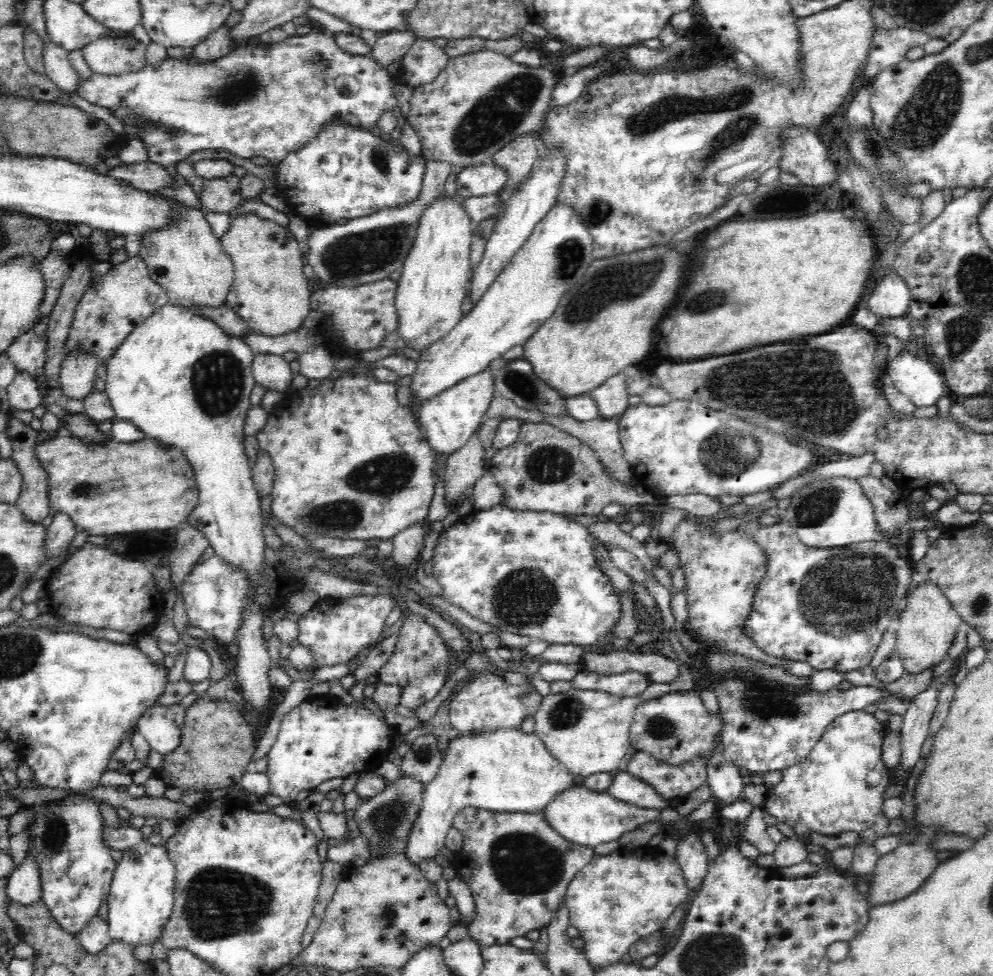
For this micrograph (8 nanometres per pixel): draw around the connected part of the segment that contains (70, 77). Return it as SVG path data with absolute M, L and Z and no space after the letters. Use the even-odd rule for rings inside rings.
M50 41L43 45L42 54L46 76L57 84L61 92L76 93L78 74L68 61L68 51Z

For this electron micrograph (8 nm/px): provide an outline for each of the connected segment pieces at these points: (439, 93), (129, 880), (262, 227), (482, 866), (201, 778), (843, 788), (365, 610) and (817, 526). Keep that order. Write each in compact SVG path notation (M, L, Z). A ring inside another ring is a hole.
M478 51L449 59L446 68L432 82L415 87L406 120L418 133L425 160L452 163L452 172L470 165L484 164L498 149L511 140L528 133L536 133L545 123L546 112L552 107L553 90L560 78L544 67L532 68L518 64L499 52Z
M147 840L122 851L122 859L117 862L110 884L108 896L109 935L114 941L122 941L133 947L138 944L152 945L161 938L163 924L170 918L174 906L175 866L163 845L152 845Z
M245 213L231 219L227 231L219 238L233 264L234 278L225 305L246 321L251 330L264 336L282 336L296 332L310 313L310 291L303 272L304 247L288 229L256 214Z
M464 808L453 821L453 828L462 833L463 847L455 854L457 875L470 891L475 915L466 925L468 938L479 946L502 946L516 936L526 936L530 930L540 930L550 924L560 904L564 904L571 880L593 859L594 849L573 844L558 835L543 819L543 812L491 812L483 808ZM526 896L536 896L536 906L522 906Z
M195 700L185 710L177 748L164 756L164 770L155 773L169 787L189 792L208 792L216 796L227 788L239 785L256 751L256 728L244 720L238 704L221 700Z
M864 709L838 716L825 728L820 740L804 761L782 771L780 783L768 790L763 810L777 821L792 826L797 833L800 832L800 840L806 843L811 843L808 836L803 836L807 831L818 832L824 836L839 836L842 832L854 830L858 832L860 842L866 844L873 844L877 838L890 835L890 821L882 813L882 805L886 802L882 794L890 786L889 770L882 761L884 735L883 723L872 713L866 714Z
M358 594L347 597L326 597L326 600L319 599L312 607L301 614L298 619L298 638L296 645L305 646L314 654L313 662L319 668L322 666L336 666L344 664L354 658L362 648L366 648L370 642L378 640L385 629L386 617L395 604L397 598L392 595L370 595Z
M846 476L832 477L822 480L812 480L800 490L790 494L791 504L785 514L787 520L796 530L799 539L809 548L832 549L841 548L850 544L868 542L872 540L878 530L877 520L872 503L863 493L857 479Z

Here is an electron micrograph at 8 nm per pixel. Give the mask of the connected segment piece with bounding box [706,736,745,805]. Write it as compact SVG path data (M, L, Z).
M718 736L718 742L707 760L706 771L712 796L720 800L722 804L728 805L740 798L745 786L742 774L738 772L734 764L724 759L723 753Z

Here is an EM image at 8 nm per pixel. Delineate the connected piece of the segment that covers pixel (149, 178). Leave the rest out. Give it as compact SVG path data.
M148 161L133 164L123 163L110 168L105 175L128 187L146 192L166 188L169 182L174 182L176 176L170 173L170 168L160 167L159 164Z

